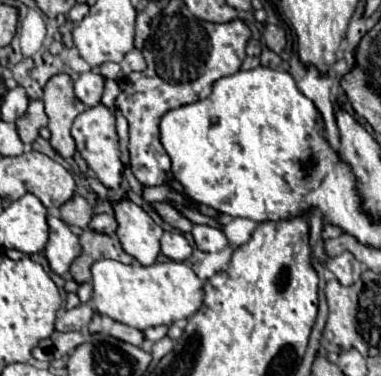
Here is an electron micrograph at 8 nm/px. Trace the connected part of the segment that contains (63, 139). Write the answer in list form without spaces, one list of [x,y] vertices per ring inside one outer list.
[[[67,74],[53,76],[47,86],[43,88],[45,96],[45,112],[49,116],[49,130],[51,130],[51,146],[59,152],[59,156],[73,158],[75,154],[75,140],[71,136],[71,124],[75,116],[85,112],[81,100],[73,94],[73,80]]]

